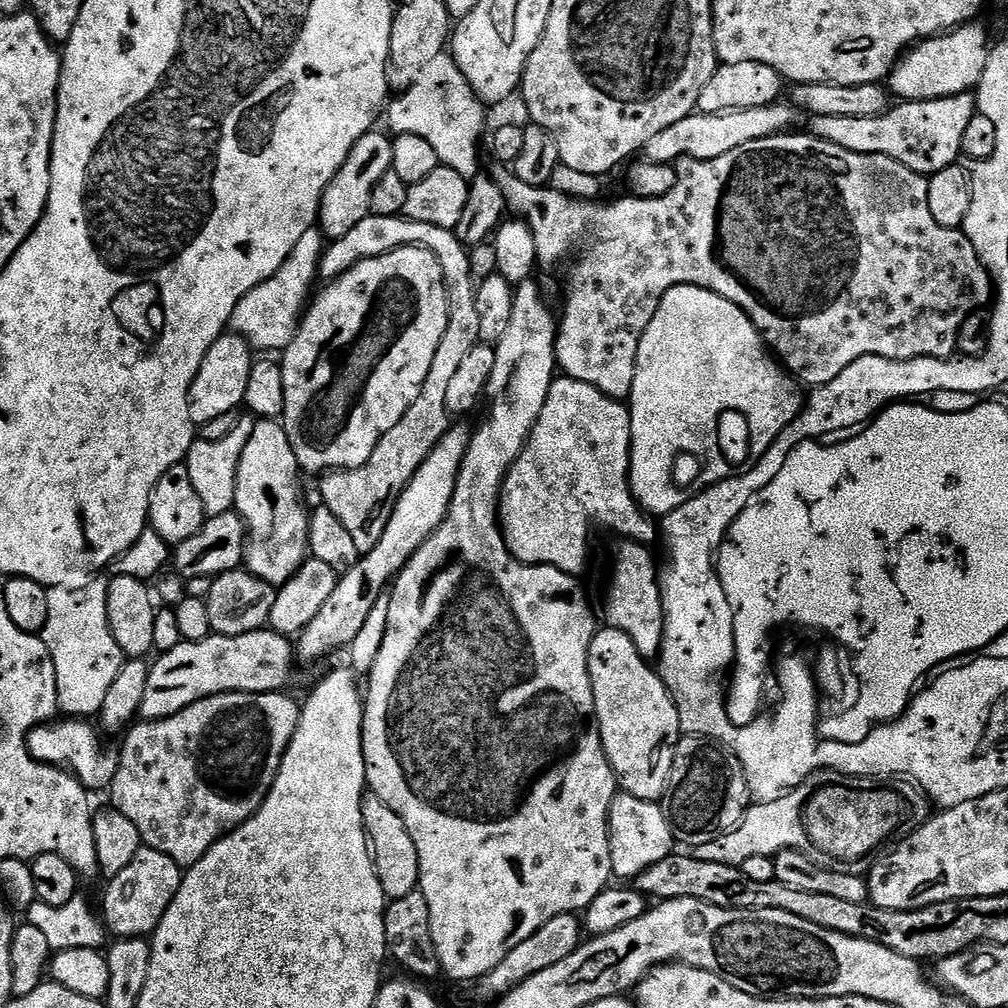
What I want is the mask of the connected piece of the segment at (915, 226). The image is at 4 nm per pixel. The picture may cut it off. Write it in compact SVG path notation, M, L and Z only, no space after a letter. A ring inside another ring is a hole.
M777 134L758 138L758 142L746 142L746 146L738 146L713 160L681 159L675 165L676 185L666 194L658 198L641 198L628 194L625 195L625 200L616 200L605 208L600 202L573 199L562 192L557 192L551 186L526 186L526 182L522 182L522 178L518 178L509 165L491 165L492 181L499 186L507 211L528 224L530 234L534 238L536 258L541 265L544 263L546 267L552 268L555 264L562 263L567 256L580 252L580 257L577 258L576 265L568 276L564 313L559 313L556 330L556 362L559 371L567 379L586 382L609 396L611 400L627 401L634 386L636 359L642 334L646 334L646 326L650 326L666 290L683 284L705 288L726 298L726 302L734 302L734 306L742 309L750 318L750 322L754 322L760 337L764 339L765 345L771 349L776 359L804 386L834 382L834 378L838 378L838 374L842 374L846 366L858 362L858 358L867 356L887 360L917 360L919 356L946 360L957 355L956 343L962 324L968 315L983 309L989 303L994 285L991 275L985 270L984 263L978 258L967 234L959 228L938 226L938 222L934 222L934 214L930 214L928 177L902 166L902 162L889 156L858 154L854 150L834 146L829 140L819 140L811 134L792 135Z

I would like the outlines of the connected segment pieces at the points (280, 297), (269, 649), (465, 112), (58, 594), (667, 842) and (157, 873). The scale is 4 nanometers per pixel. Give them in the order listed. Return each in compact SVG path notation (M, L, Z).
M319 227L306 230L306 234L298 238L298 246L294 246L286 262L282 262L280 269L266 278L266 282L254 286L254 290L250 290L250 294L246 294L240 299L238 306L234 306L231 331L241 336L253 349L283 353L300 329L306 305L313 295L312 283L317 283L320 274L320 257L324 255L325 247L326 237Z
M261 630L237 636L210 635L204 640L185 640L174 650L161 652L150 667L150 678L146 678L146 695L142 697L140 716L145 721L161 720L167 716L178 714L178 710L186 710L194 702L202 698L210 698L214 694L227 692L279 692L285 686L288 675L292 672L292 656L294 660L294 644L287 636L280 636L271 630Z
M441 54L434 58L425 68L419 69L415 73L416 81L401 94L393 99L386 108L386 120L393 128L396 136L402 134L418 134L418 138L423 138L425 142L430 142L430 147L438 153L441 165L450 170L458 170L462 178L473 181L481 175L480 168L480 139L484 136L484 111L485 105L476 96L476 92L466 82L460 67L456 65L456 60L450 54Z
M97 578L81 588L48 589L50 614L46 618L42 638L46 642L46 650L50 650L50 658L54 658L54 674L58 682L58 702L60 712L68 718L92 718L102 710L102 701L114 678L118 678L118 670L122 670L126 659L124 651L114 642L114 634L110 630L110 622L106 614L108 601L108 580Z
M620 790L612 799L608 815L608 837L610 838L610 866L617 881L635 881L642 870L662 862L662 858L673 855L674 841L670 822L663 807L657 801L634 798L634 794Z
M141 846L138 854L134 854L134 862L130 862L130 866L122 870L122 874L107 881L104 912L102 908L105 929L111 935L113 932L113 937L126 940L151 937L162 922L170 902L174 902L181 879L182 870L170 857L153 848Z

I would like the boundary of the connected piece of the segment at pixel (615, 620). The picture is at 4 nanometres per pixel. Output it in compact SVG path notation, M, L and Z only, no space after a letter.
M624 540L616 552L616 561L612 564L612 581L608 584L608 593L604 596L604 616L607 627L622 630L638 646L638 650L646 658L656 658L660 655L660 643L664 637L664 603L660 597L660 573L658 560L651 556L649 549L635 540Z

